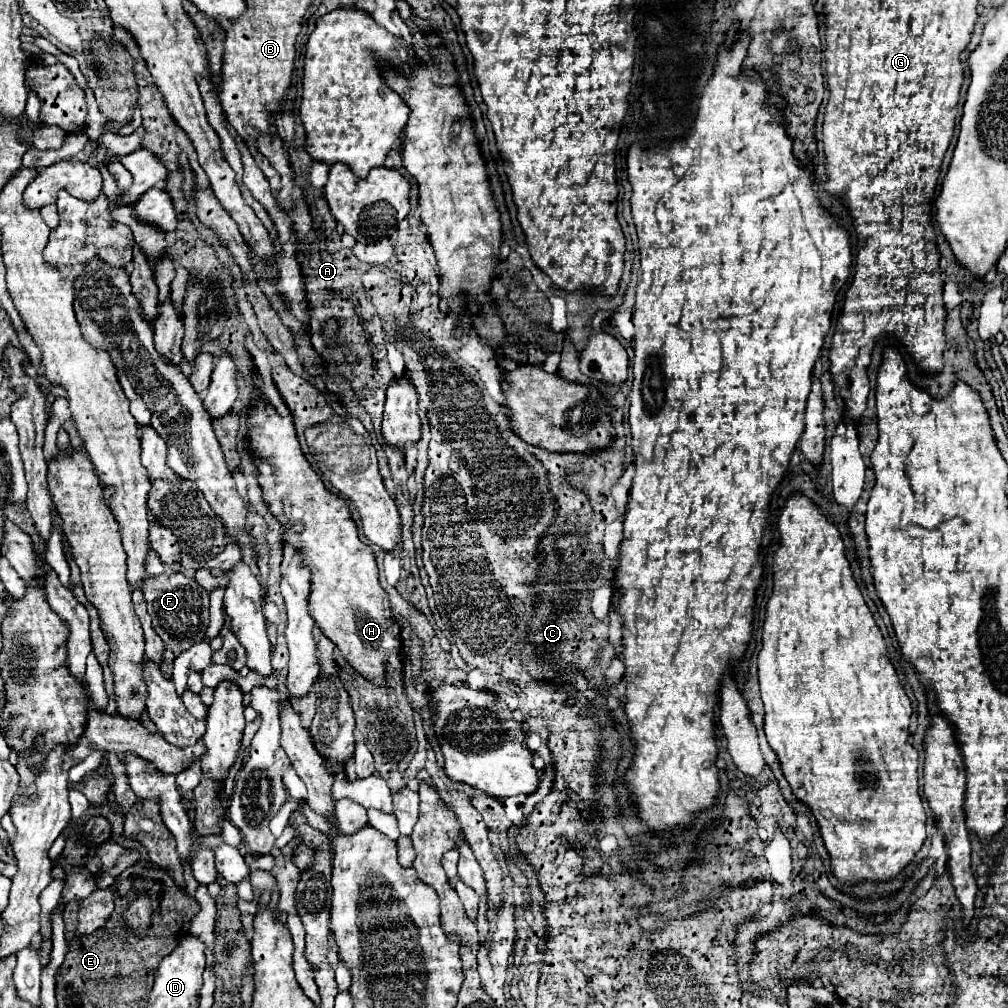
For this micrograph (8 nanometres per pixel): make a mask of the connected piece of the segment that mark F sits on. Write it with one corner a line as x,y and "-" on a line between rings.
171,573
147,577
143,583
143,595
147,599
147,611
153,619
153,627
165,643
163,663
171,665
179,653
203,639
203,633
209,627
209,591
203,589
193,577

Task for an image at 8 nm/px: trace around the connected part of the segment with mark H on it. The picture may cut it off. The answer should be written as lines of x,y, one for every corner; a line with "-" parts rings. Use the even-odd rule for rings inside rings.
261,395
249,411
249,425
249,445
259,469
265,503
285,527
283,539
293,547
305,549
305,561
313,573
309,595
311,617
357,673
375,681
375,685
385,685
387,659
401,647
401,639
393,631
389,597
379,585
371,547
361,543
345,501
327,491
311,469
299,447
293,417
279,417
267,397

